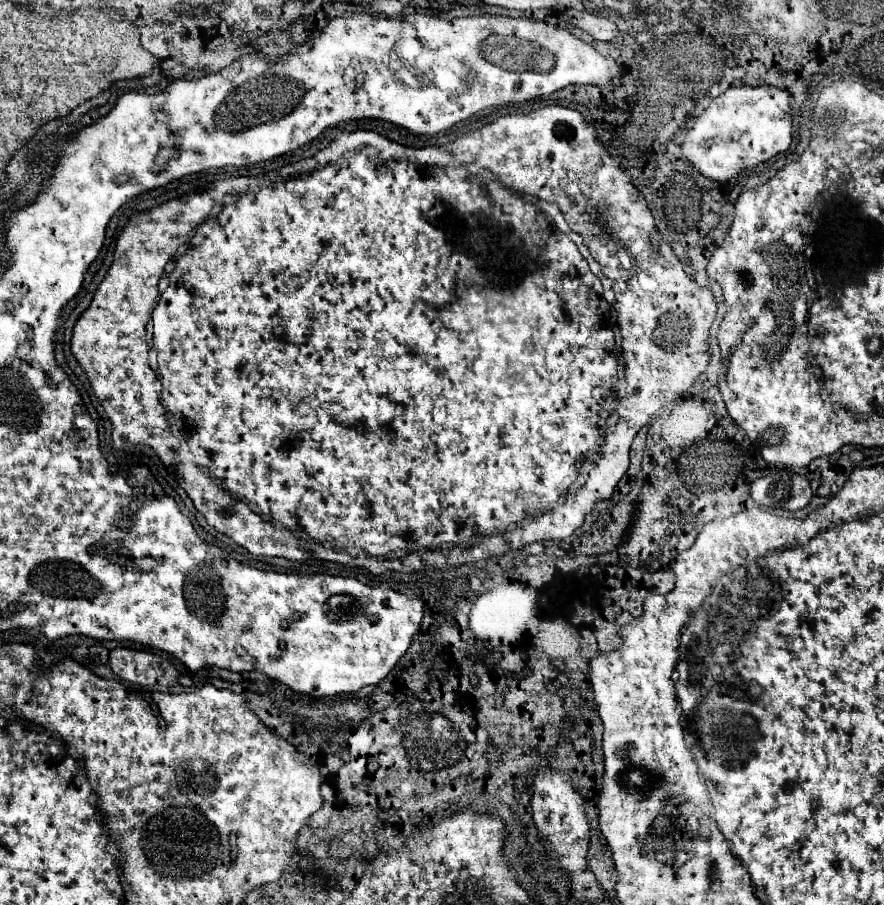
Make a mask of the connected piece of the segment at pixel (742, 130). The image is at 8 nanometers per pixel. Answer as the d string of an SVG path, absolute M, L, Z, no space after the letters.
M774 86L728 88L700 114L688 132L682 154L706 178L726 182L740 172L754 168L772 156L786 152L792 144L792 106L790 92Z

